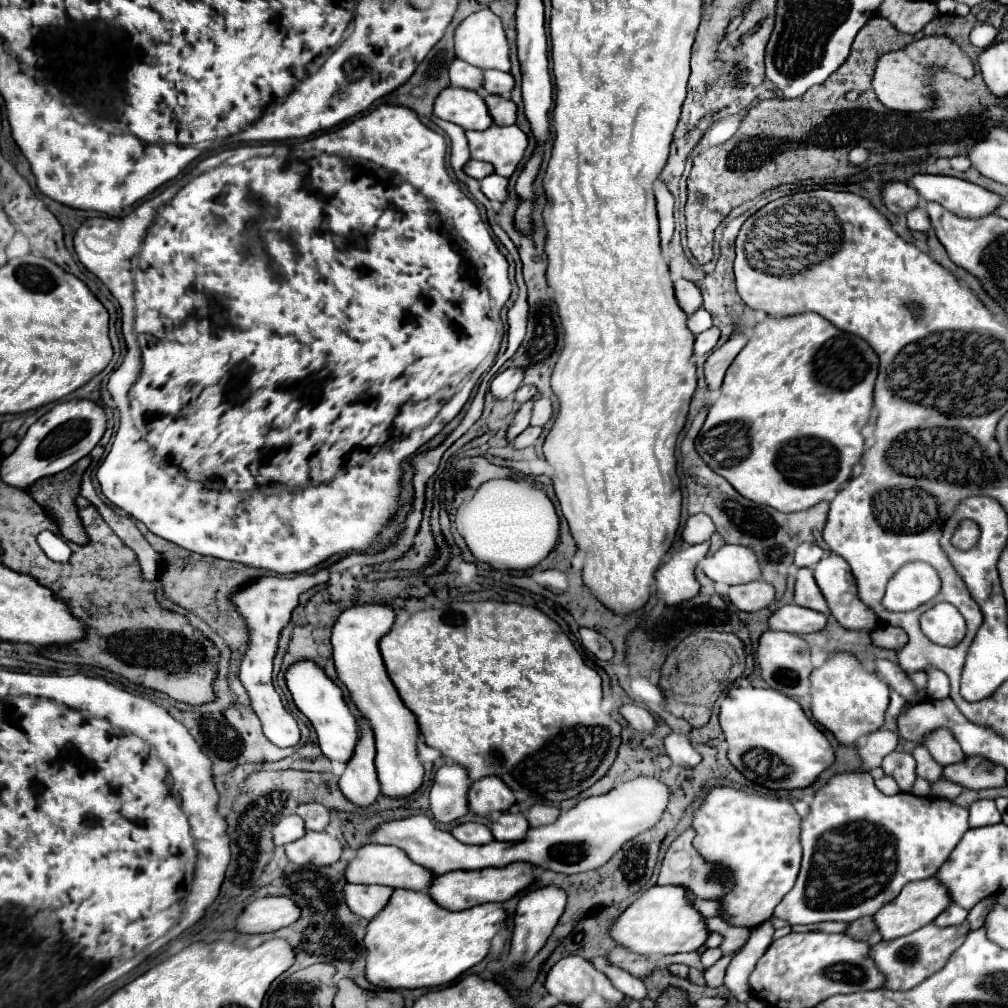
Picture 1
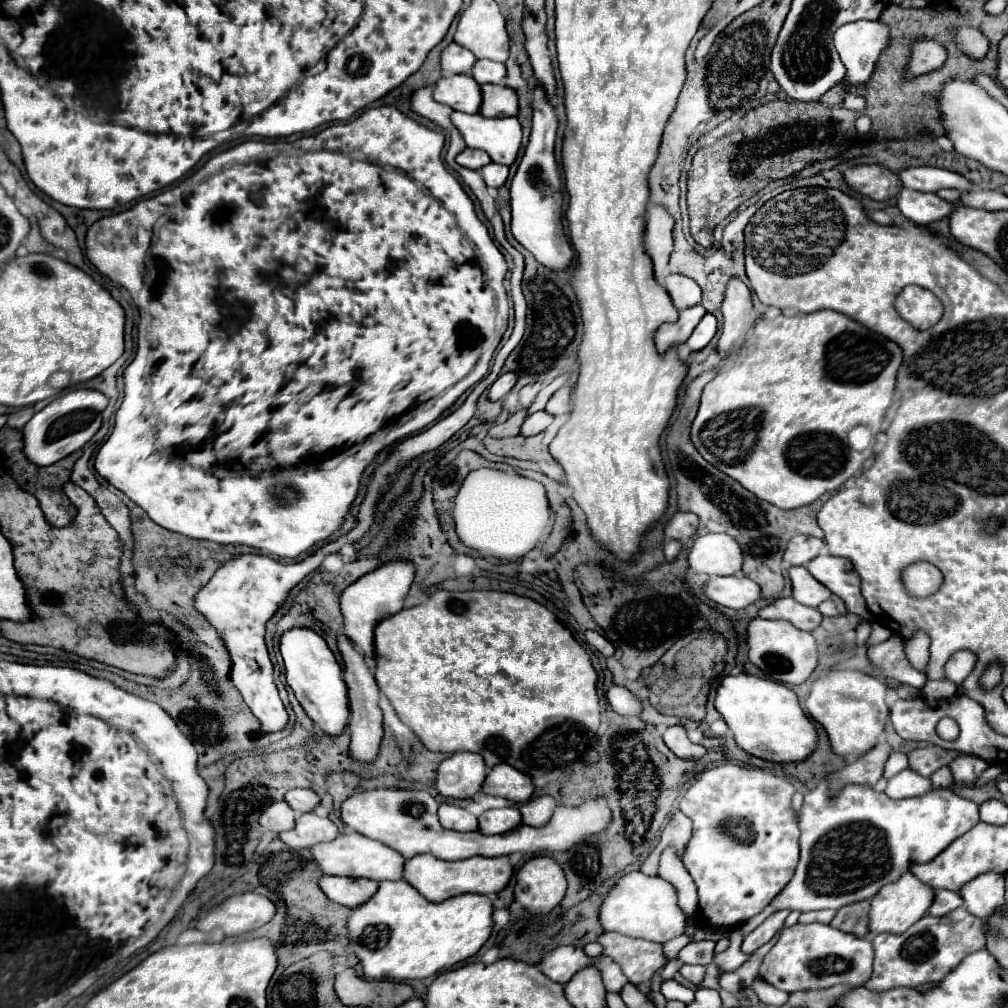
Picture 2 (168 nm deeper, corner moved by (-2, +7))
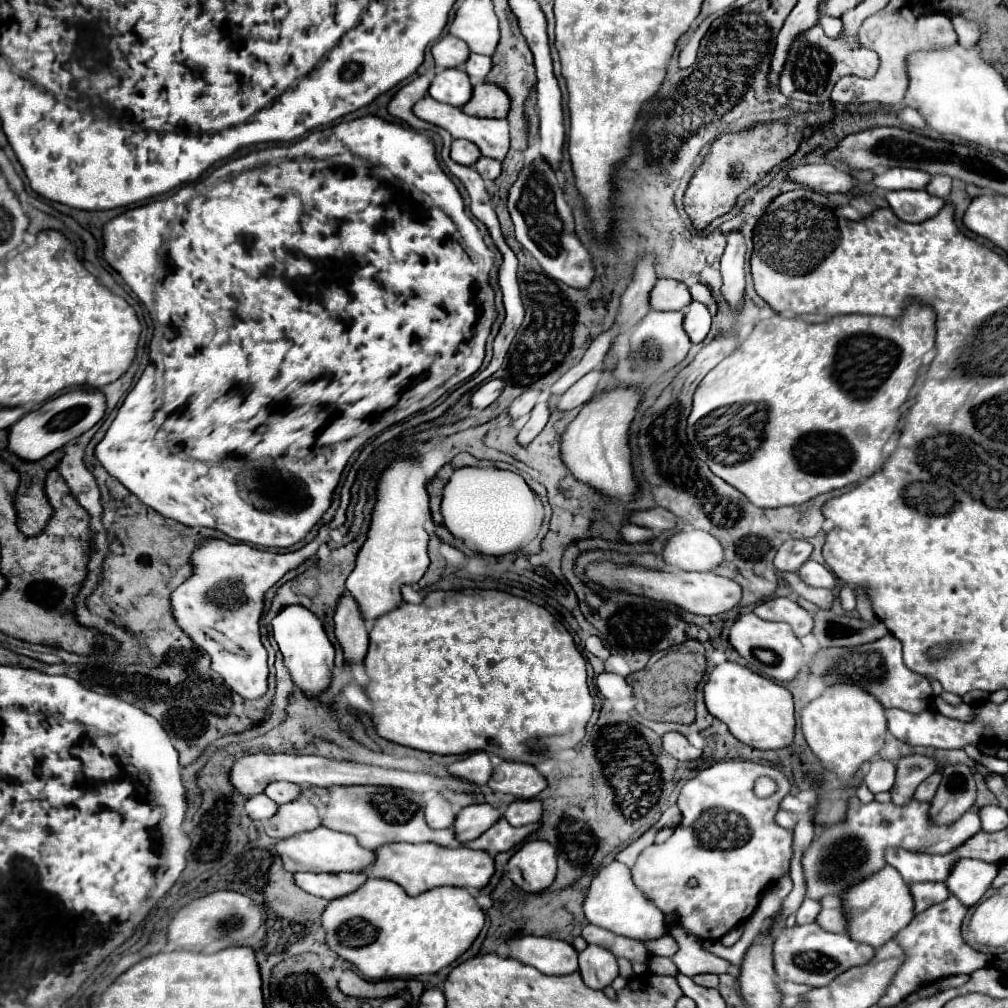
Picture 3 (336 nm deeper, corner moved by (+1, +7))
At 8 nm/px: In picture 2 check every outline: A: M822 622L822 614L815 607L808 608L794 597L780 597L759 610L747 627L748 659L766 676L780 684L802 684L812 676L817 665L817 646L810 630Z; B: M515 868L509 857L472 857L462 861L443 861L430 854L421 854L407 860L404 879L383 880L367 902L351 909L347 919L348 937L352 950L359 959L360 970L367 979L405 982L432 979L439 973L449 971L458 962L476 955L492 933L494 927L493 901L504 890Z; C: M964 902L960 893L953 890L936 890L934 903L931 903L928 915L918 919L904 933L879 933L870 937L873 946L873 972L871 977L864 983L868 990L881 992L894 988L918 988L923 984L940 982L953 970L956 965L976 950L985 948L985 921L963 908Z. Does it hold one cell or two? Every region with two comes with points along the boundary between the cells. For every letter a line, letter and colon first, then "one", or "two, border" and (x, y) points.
A: two, border (757, 617), (787, 619), (799, 629), (809, 632)
B: two, border (404, 879), (425, 897), (435, 902), (459, 893), (469, 892), (489, 894), (492, 897)
C: two, border (962, 907), (957, 907), (941, 916), (928, 915)

